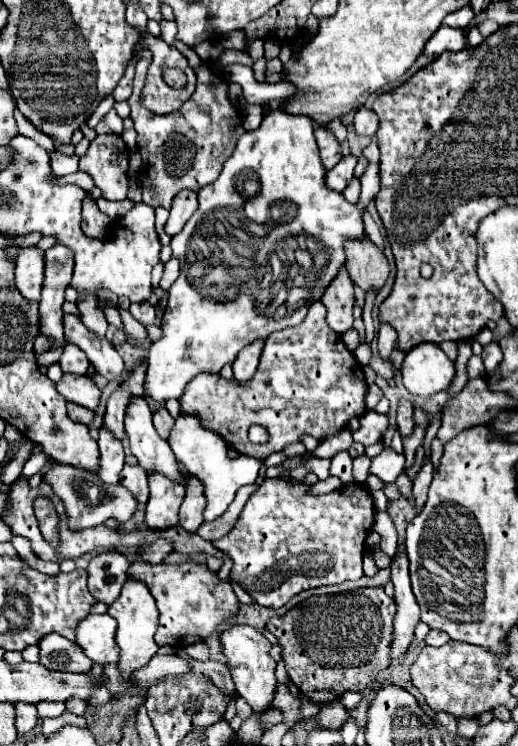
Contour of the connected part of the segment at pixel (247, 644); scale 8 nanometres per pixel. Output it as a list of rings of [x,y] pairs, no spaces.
[[[232,624],[228,630],[220,632],[218,640],[222,646],[222,654],[226,656],[232,680],[236,684],[236,692],[254,708],[256,714],[270,708],[276,690],[276,676],[274,676],[276,662],[270,656],[272,644],[256,628],[248,624]]]

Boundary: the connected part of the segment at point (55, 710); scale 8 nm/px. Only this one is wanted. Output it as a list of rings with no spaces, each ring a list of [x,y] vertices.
[[[40,702],[38,710],[40,710],[40,716],[46,718],[46,716],[60,716],[66,708],[62,702]]]

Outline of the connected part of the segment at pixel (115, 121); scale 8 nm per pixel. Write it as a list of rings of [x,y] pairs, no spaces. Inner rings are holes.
[[[110,110],[110,112],[100,120],[100,124],[96,126],[96,132],[98,132],[98,134],[102,134],[102,132],[120,134],[120,132],[122,132],[122,118],[120,118],[114,110]]]

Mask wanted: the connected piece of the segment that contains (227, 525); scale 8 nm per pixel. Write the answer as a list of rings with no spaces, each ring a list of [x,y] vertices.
[[[252,484],[252,486],[242,486],[242,488],[236,492],[236,498],[234,498],[234,502],[228,506],[228,510],[226,510],[216,522],[204,522],[204,524],[196,530],[196,534],[198,534],[200,538],[204,538],[204,540],[210,540],[210,542],[226,536],[226,534],[232,530],[232,526],[236,524],[236,520],[238,520],[238,516],[240,516],[240,510],[244,508],[244,504],[246,504],[248,496],[252,494],[252,490],[256,490],[256,484]]]

